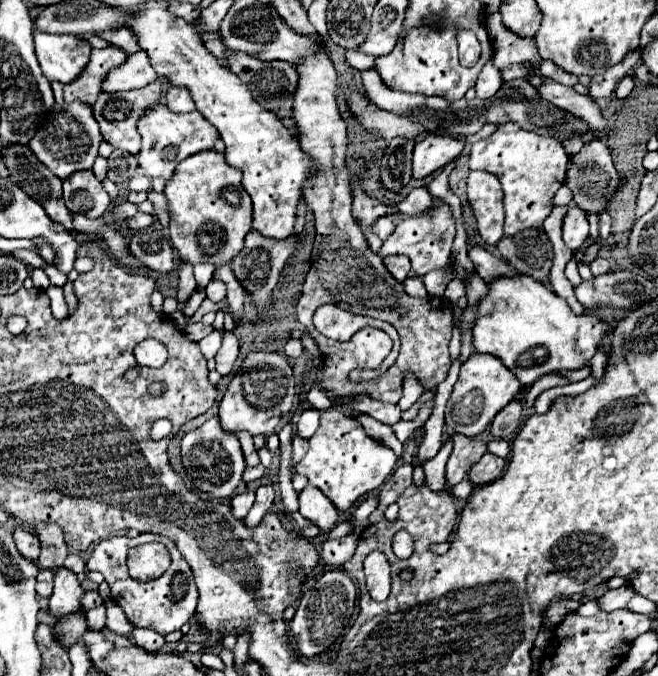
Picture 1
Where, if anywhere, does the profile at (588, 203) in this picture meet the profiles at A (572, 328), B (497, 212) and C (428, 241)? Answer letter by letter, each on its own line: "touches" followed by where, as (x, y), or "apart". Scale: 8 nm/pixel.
A: apart
B: apart
C: apart

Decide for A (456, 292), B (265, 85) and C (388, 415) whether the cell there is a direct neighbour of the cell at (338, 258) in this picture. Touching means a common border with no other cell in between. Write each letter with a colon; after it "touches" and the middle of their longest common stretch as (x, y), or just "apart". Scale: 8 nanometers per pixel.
A: touches (448, 300)
B: touches (295, 92)
C: touches (374, 399)

